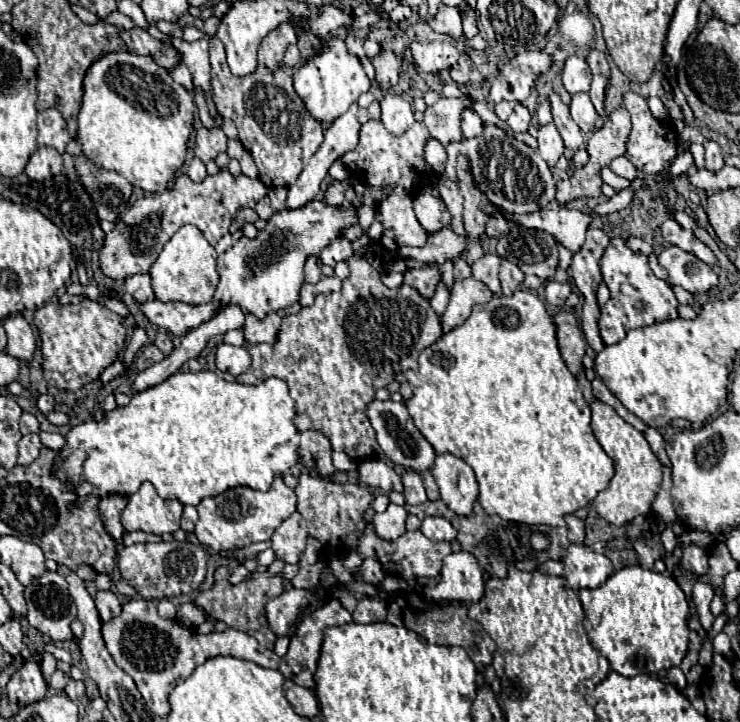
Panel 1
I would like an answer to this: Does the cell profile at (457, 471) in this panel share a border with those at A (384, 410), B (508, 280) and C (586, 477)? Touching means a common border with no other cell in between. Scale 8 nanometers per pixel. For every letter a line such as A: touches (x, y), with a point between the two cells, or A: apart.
A: touches (432, 462)
B: apart
C: touches (468, 465)

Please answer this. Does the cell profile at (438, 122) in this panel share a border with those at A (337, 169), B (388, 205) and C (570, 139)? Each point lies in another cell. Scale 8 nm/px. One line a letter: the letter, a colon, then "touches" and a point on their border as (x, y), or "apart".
A: apart
B: touches (426, 127)
C: apart

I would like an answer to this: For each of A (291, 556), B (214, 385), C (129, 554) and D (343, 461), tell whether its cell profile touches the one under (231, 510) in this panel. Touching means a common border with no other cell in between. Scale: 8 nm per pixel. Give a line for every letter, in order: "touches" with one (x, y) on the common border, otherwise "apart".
A: touches (281, 523)
B: touches (240, 485)
C: touches (202, 545)
D: apart

